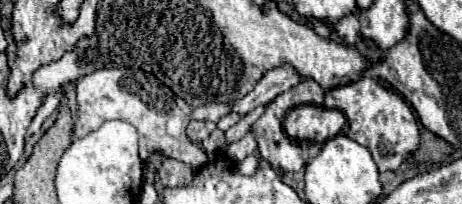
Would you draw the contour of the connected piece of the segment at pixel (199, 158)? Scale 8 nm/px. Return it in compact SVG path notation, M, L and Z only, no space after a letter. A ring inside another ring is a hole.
M100 69L76 81L76 95L78 95L78 119L74 123L76 137L86 137L88 133L96 131L104 121L120 119L138 129L142 159L148 159L152 153L162 153L164 157L184 161L194 169L202 167L208 161L206 151L202 151L186 135L192 107L184 99L176 97L172 89L160 83L152 73L144 73L140 69Z

